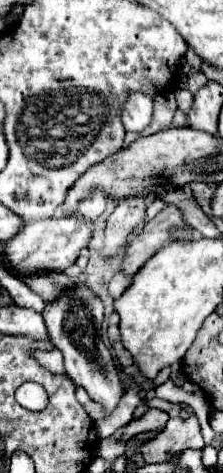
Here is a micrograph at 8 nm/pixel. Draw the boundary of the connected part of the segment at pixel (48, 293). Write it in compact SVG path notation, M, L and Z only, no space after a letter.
M41 273L33 277L23 277L23 283L27 283L37 295L41 295L47 303L55 301L59 293L71 287L71 281L65 273Z

